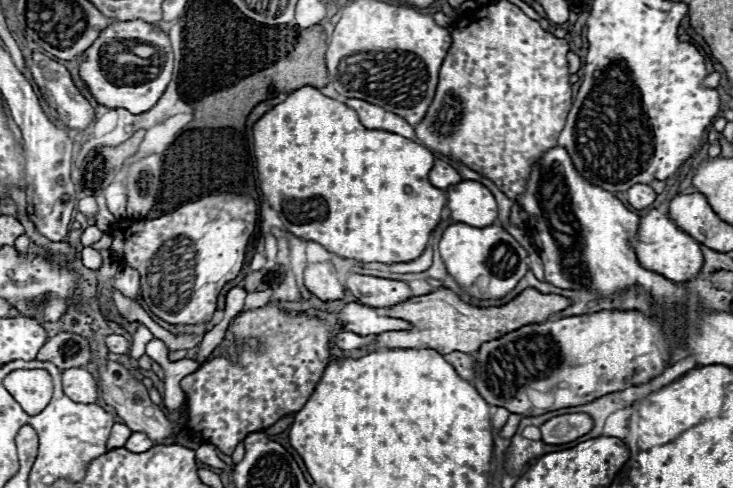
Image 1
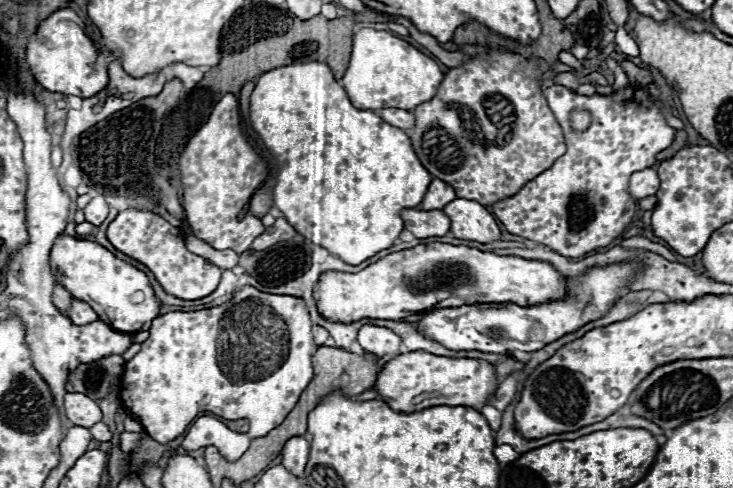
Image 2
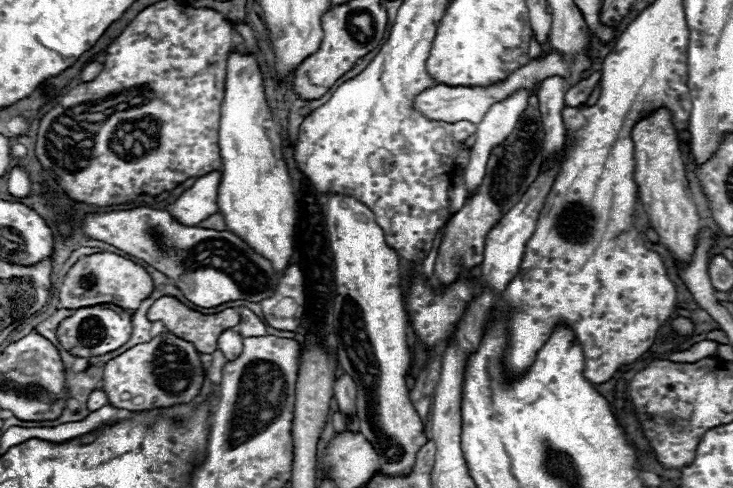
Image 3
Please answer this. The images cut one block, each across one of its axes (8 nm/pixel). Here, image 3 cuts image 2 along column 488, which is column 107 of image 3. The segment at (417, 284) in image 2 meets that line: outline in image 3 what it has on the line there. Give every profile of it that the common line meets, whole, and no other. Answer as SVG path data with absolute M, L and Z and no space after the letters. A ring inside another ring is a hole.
M98 252L92 256L80 258L66 274L66 280L60 286L60 304L62 308L86 308L96 304L116 304L120 308L132 308L136 310L142 300L146 300L154 290L150 274L134 264L132 260L126 260L112 252Z

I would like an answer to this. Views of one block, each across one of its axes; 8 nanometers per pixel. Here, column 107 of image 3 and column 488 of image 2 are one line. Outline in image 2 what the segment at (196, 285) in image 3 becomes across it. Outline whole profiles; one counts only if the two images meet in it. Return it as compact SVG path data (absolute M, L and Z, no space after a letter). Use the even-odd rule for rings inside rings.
M456 198L448 202L442 212L450 218L452 226L450 232L454 238L462 240L476 240L482 244L500 240L500 228L496 218L476 200Z

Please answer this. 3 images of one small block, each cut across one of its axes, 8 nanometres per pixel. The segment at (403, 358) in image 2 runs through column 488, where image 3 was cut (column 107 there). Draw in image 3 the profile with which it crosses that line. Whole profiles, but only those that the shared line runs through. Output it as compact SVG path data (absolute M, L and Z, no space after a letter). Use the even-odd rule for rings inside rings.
M162 332L154 336L150 342L138 344L124 354L116 356L104 366L102 390L108 396L108 402L116 408L124 408L130 412L152 410L152 408L170 408L176 404L192 402L204 384L206 372L202 370L200 354L192 342L186 342L172 332ZM130 392L134 398L140 396L144 402L134 404L132 400L122 400L120 394Z

